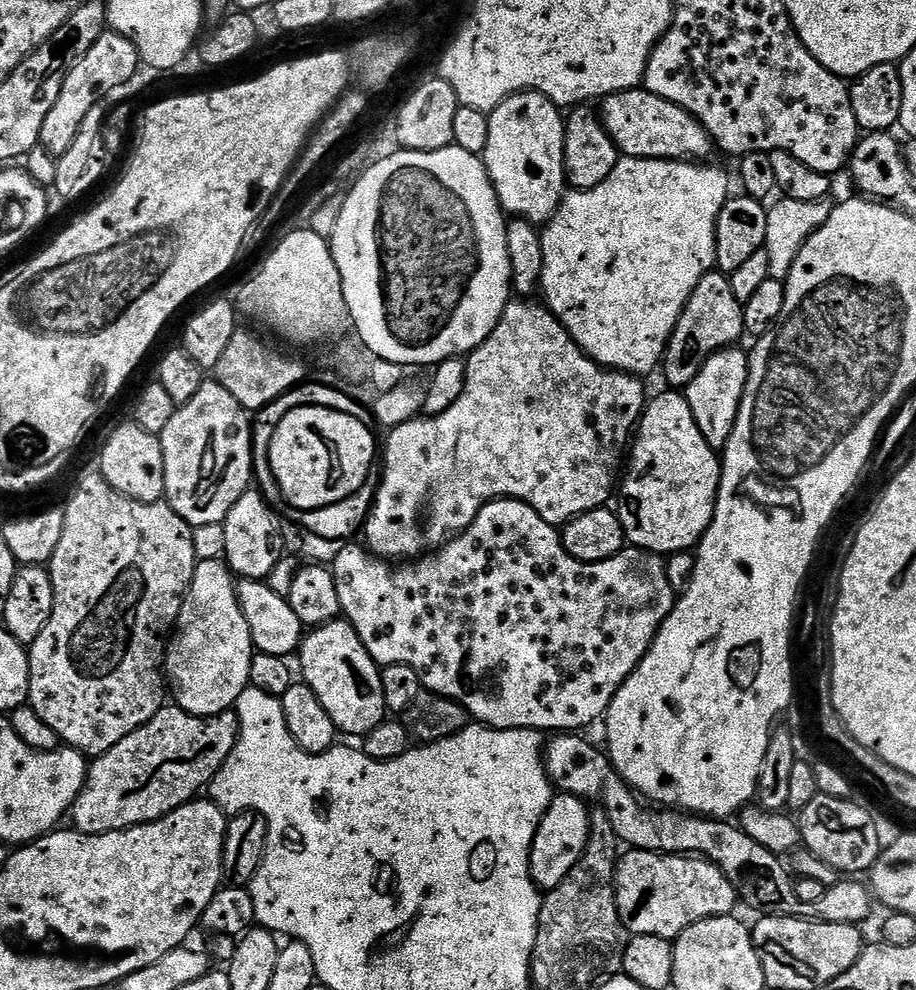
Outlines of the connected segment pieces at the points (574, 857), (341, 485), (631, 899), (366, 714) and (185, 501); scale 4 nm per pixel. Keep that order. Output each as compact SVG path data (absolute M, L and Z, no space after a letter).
M557 795L552 805L546 810L538 830L534 834L532 853L530 854L530 870L532 881L537 888L549 890L558 886L566 874L574 869L586 850L589 831L589 805L579 796Z
M330 407L323 408L295 408L290 410L290 414L286 414L286 418L276 421L274 427L271 429L272 441L270 442L270 466L274 470L274 478L280 483L280 494L284 500L291 497L296 504L304 504L311 506L312 504L329 504L334 498L344 496L347 492L358 490L364 484L369 483L370 476L368 471L372 468L372 459L377 459L378 444L376 448L376 440L372 437L371 427L367 423L360 421L356 417L352 417L348 413L336 412Z
M628 850L616 861L616 900L618 914L624 923L625 929L632 936L657 936L663 940L675 941L676 937L681 936L690 926L694 926L694 922L702 922L706 918L714 918L715 916L731 916L737 910L738 897L735 886L728 881L726 874L722 874L722 870L718 870L718 866L714 866L710 861L699 856L666 856L658 852L638 852Z
M343 618L332 620L320 628L311 629L300 641L299 656L298 672L299 675L300 672L304 675L301 676L303 683L308 684L310 690L314 690L314 694L318 694L318 702L326 706L326 714L330 714L334 726L343 735L345 732L348 736L363 738L367 732L374 730L374 726L378 726L386 719L382 678L380 677L381 665L376 664L374 658L370 658L366 646L362 646L358 634L350 627L347 620Z
M204 382L188 402L177 407L174 418L160 432L160 445L164 459L164 494L166 502L193 529L200 530L207 524L223 525L234 502L249 491L254 480L252 471L252 425L249 409L243 408L220 384Z

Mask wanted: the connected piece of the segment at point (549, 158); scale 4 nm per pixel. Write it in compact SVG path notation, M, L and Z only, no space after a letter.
M519 92L507 96L489 115L490 139L482 157L492 179L494 190L500 199L500 207L509 217L528 220L535 226L543 226L558 210L566 195L564 178L564 121L561 109L541 92Z

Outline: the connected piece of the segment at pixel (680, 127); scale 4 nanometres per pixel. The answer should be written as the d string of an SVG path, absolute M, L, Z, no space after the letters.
M643 87L603 97L601 104L604 105L598 108L600 121L615 142L621 157L704 162L714 152L711 136L690 113L674 102L666 102L666 98L658 98L658 94L644 91Z

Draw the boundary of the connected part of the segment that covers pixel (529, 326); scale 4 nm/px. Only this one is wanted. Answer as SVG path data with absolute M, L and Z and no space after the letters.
M528 298L509 299L506 310L502 314L498 326L494 326L490 338L486 338L486 342L482 342L482 346L478 346L467 357L468 369L464 379L464 389L458 402L454 402L454 406L450 406L450 410L446 410L440 416L411 420L387 433L388 445L385 448L383 445L382 448L384 477L378 480L377 500L373 506L376 512L368 513L368 522L362 529L362 536L368 539L366 547L373 556L385 562L408 562L413 558L435 553L443 548L453 536L459 536L461 532L468 529L474 522L474 518L490 500L522 500L529 504L547 524L563 526L590 510L605 507L611 496L613 499L614 489L618 484L618 473L621 471L622 461L625 459L626 449L630 444L630 437L639 425L640 417L644 414L645 381L639 376L626 372L601 368L573 342L571 334L564 329L558 317L547 306L543 303L531 304L532 302Z

